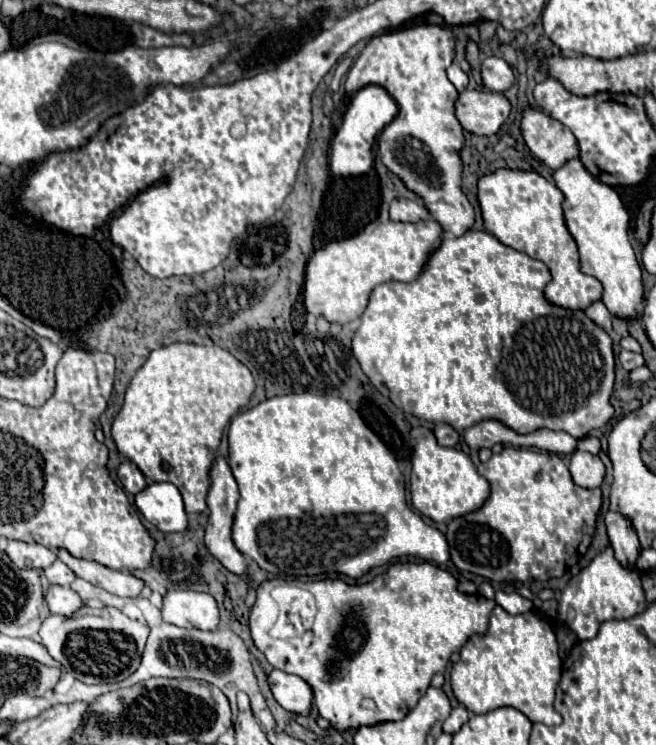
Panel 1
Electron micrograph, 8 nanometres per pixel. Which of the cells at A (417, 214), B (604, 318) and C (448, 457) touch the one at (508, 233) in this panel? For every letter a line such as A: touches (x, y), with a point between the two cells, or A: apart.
A: apart
B: touches (591, 303)
C: apart

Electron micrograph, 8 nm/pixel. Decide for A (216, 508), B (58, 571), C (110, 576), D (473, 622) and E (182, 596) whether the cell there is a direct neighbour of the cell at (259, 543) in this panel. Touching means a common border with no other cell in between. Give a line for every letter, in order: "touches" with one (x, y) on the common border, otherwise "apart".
A: touches (236, 507)
B: apart
C: apart
D: touches (413, 559)
E: apart

